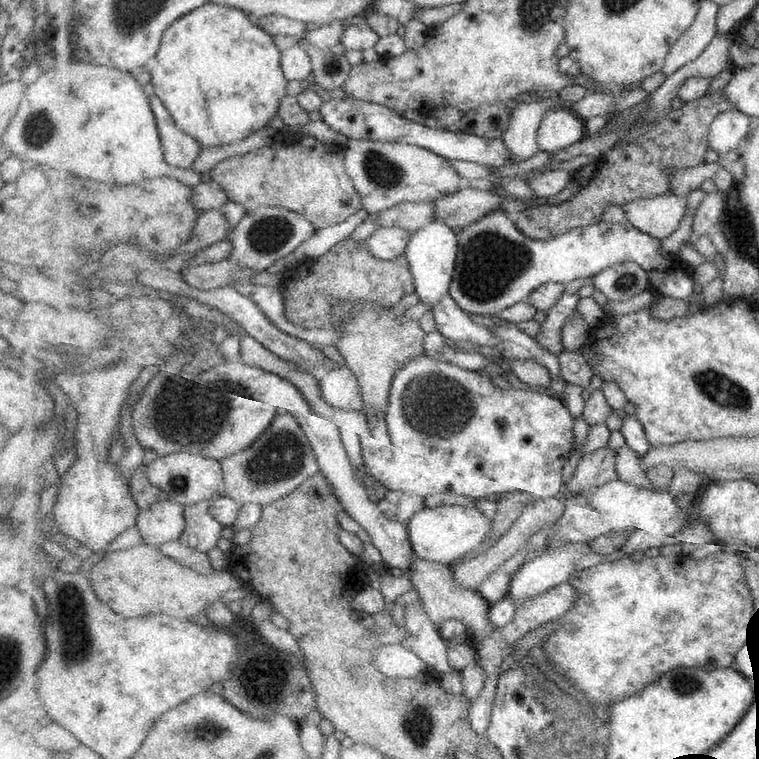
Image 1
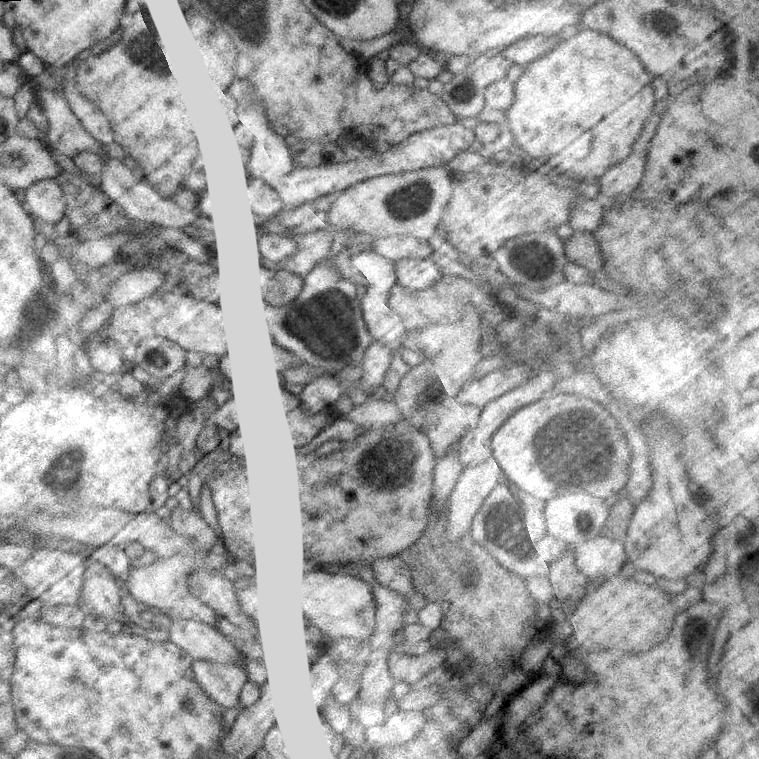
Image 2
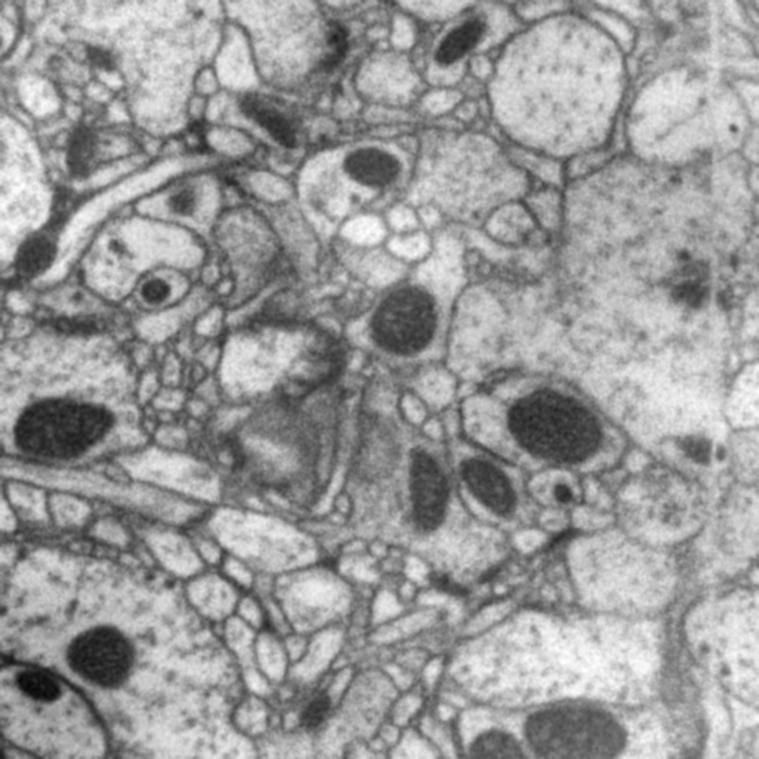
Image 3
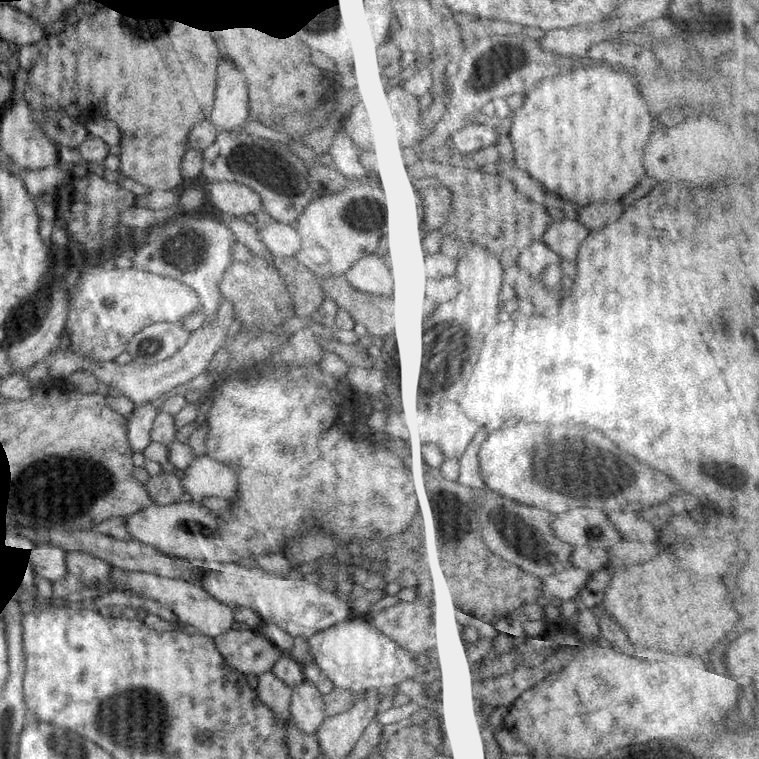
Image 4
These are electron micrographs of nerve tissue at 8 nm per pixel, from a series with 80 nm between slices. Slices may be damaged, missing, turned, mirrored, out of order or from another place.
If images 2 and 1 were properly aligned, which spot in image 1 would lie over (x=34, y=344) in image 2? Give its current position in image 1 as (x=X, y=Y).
(x=745, y=272)

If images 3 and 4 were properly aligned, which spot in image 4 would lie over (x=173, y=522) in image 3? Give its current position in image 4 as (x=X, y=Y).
(x=201, y=583)

